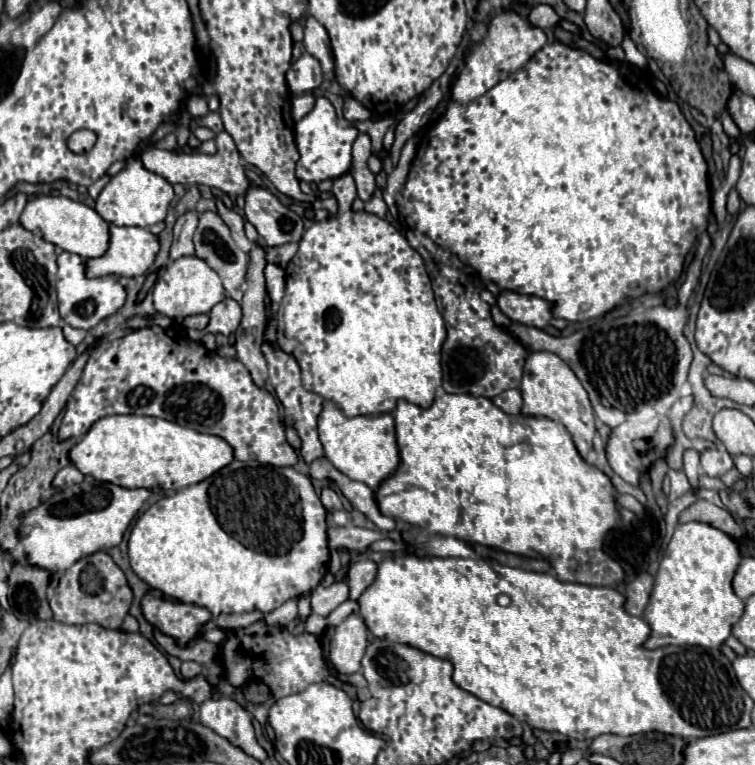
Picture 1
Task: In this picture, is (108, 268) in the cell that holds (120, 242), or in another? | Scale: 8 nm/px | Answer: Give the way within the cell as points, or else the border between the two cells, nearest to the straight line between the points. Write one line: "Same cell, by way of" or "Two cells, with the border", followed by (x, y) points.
Same cell, by way of (116, 255)

